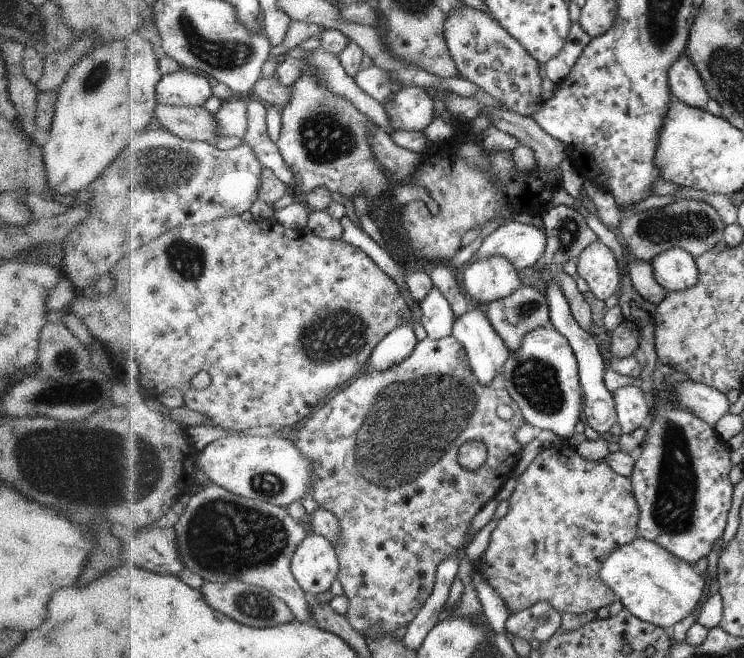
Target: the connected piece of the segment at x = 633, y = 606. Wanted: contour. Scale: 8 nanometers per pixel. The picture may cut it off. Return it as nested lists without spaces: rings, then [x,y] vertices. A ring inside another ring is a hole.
[[[642,537],[626,546],[618,546],[608,554],[598,568],[598,578],[610,588],[613,597],[622,602],[623,608],[663,629],[672,629],[676,622],[694,614],[705,600],[704,577],[694,570],[694,566],[676,558],[657,542]]]

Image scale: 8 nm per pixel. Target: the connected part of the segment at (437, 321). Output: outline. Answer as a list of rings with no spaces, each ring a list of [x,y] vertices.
[[[432,284],[432,290],[422,300],[420,308],[422,308],[420,324],[424,326],[428,338],[440,339],[452,335],[454,312],[450,308],[450,302],[442,296],[442,290],[438,290]]]

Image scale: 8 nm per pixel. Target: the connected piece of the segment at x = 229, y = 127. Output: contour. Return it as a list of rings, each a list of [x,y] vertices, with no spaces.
[[[238,96],[234,100],[223,102],[215,114],[218,118],[217,140],[225,137],[237,137],[244,140],[248,134],[248,102],[247,96]]]

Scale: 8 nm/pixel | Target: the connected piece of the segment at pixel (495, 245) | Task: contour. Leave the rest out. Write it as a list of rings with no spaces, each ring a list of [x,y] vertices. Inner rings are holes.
[[[513,220],[504,223],[494,232],[486,237],[484,242],[480,244],[480,248],[475,252],[474,256],[477,260],[486,260],[493,256],[504,256],[513,263],[518,269],[535,266],[544,256],[548,246],[549,234],[546,231],[546,226],[542,228],[532,224],[523,224]]]

